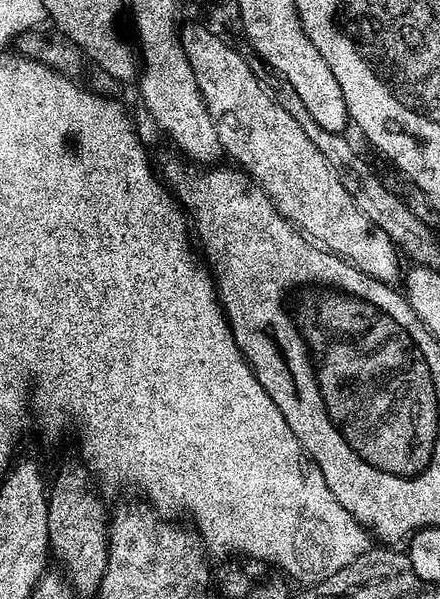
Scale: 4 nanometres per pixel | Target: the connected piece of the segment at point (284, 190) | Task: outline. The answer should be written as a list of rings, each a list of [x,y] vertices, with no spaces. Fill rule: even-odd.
[[[202,21],[191,22],[187,27],[184,25],[178,33],[189,65],[193,68],[193,75],[197,78],[197,87],[201,90],[209,116],[216,125],[226,157],[231,157],[232,163],[242,167],[270,196],[272,204],[291,221],[291,225],[302,231],[308,239],[314,240],[331,253],[338,254],[373,280],[388,284],[398,283],[398,278],[399,281],[401,278],[401,254],[396,250],[393,240],[389,240],[389,236],[385,236],[385,232],[381,232],[381,228],[377,228],[373,220],[369,220],[369,216],[365,216],[365,212],[361,212],[361,208],[353,204],[353,196],[345,192],[345,184],[337,180],[337,172],[329,168],[329,160],[325,160],[325,156],[317,152],[313,140],[309,140],[309,136],[301,132],[301,124],[297,124],[297,120],[293,120],[293,116],[289,116],[289,112],[285,112],[285,108],[281,108],[281,104],[268,94],[257,76],[253,76],[243,57],[229,48],[225,40],[213,36],[213,32],[209,32]]]

